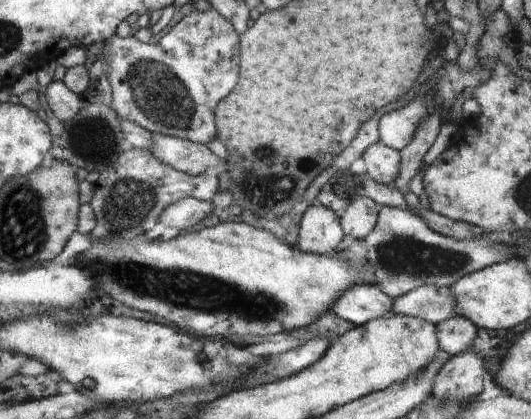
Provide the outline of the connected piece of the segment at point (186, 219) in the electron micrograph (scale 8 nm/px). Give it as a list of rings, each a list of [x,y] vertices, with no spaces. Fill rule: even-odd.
[[[185,197],[183,201],[169,203],[163,211],[157,223],[165,227],[179,227],[179,229],[191,229],[199,221],[205,219],[205,215],[211,213],[211,202],[199,201],[191,197]]]

